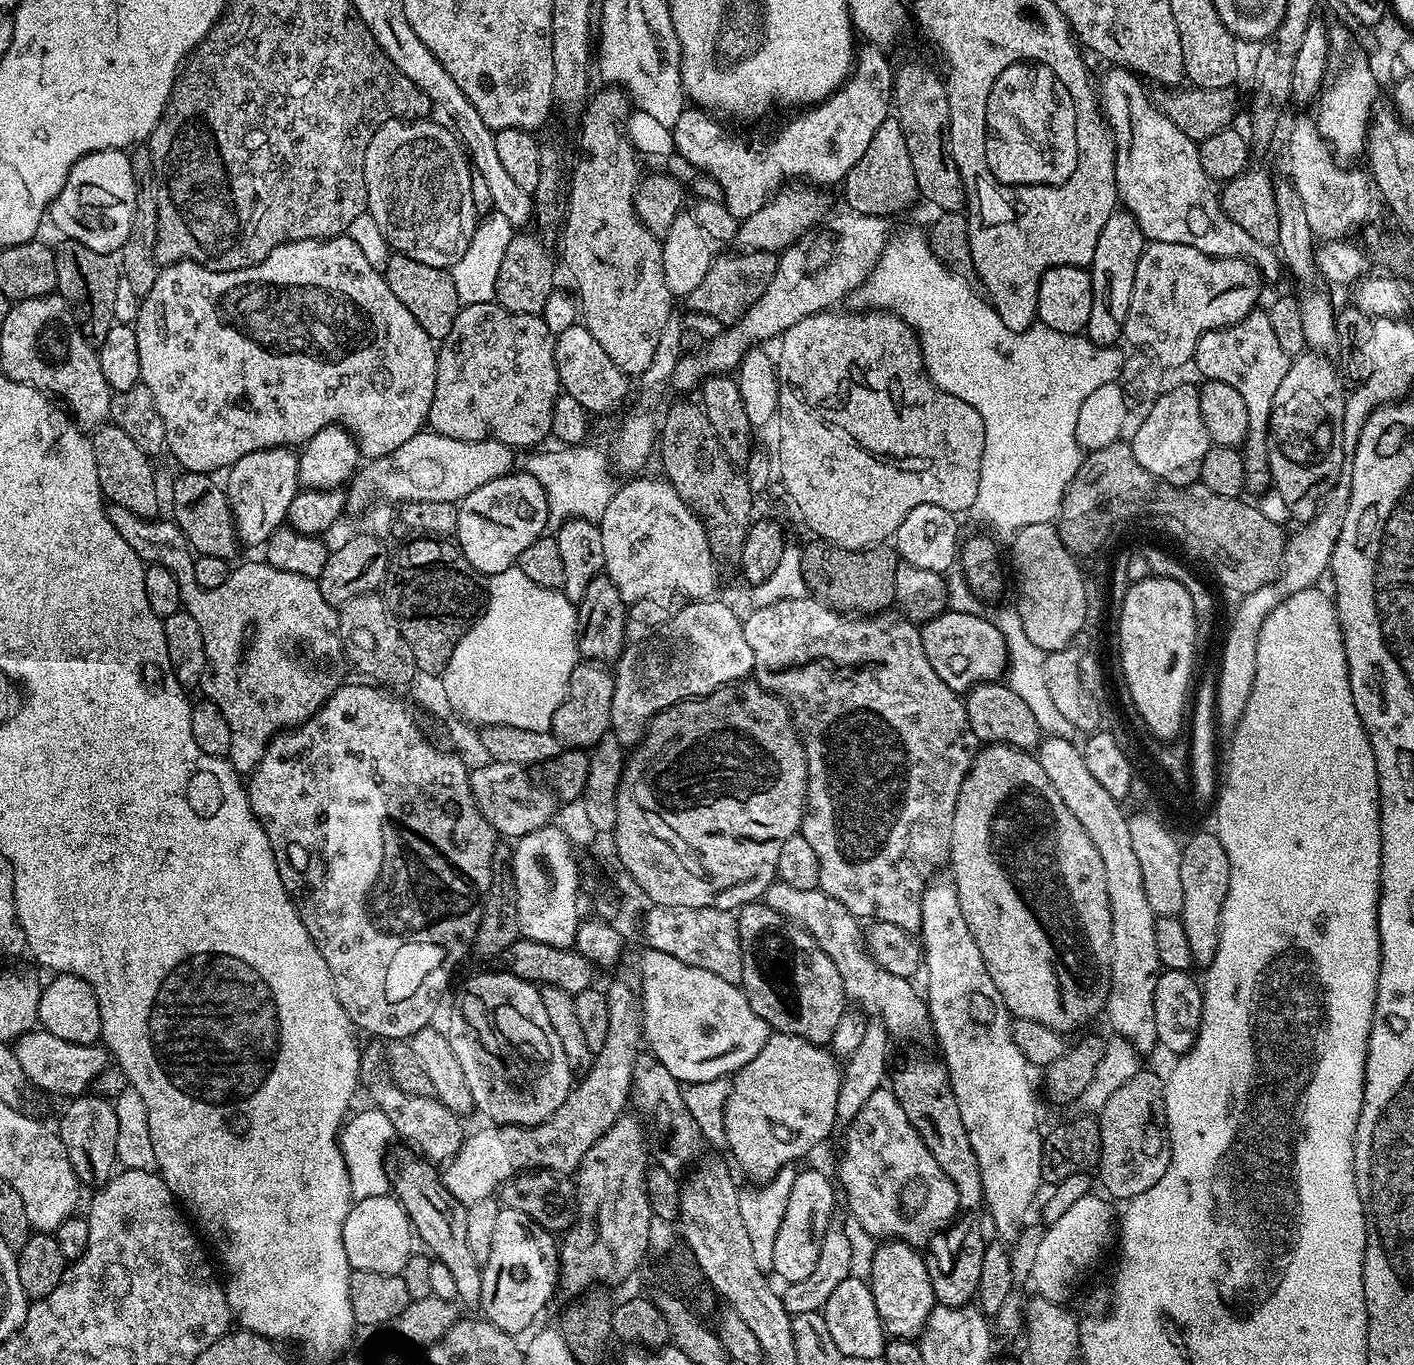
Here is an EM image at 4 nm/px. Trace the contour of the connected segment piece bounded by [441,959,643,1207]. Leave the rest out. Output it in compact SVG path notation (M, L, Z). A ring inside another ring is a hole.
M625 959L623 964L625 966L624 970L620 971L618 977L616 977L608 986L608 990L604 992L605 997L605 1007L604 1007L604 1023L607 1026L607 1032L604 1035L604 1040L595 1056L593 1057L593 1063L590 1065L590 1069L585 1073L584 1081L577 1083L571 1091L568 1092L567 1098L564 1100L562 1106L558 1108L550 1116L550 1118L544 1120L542 1123L538 1124L531 1124L531 1125L523 1125L523 1124L485 1124L486 1126L478 1129L476 1132L472 1133L472 1131L465 1137L462 1146L459 1148L458 1154L454 1156L452 1160L449 1160L445 1163L443 1170L441 1171L441 1180L443 1184L446 1186L448 1190L450 1190L453 1199L456 1202L460 1202L462 1206L467 1207L474 1201L477 1201L481 1198L486 1198L487 1196L492 1196L494 1193L499 1191L501 1185L508 1183L509 1180L513 1178L515 1175L523 1174L527 1171L533 1170L541 1170L541 1171L550 1171L555 1172L555 1174L559 1176L568 1176L580 1167L581 1160L586 1156L586 1152L590 1150L590 1147L600 1138L602 1135L607 1133L609 1129L612 1128L614 1121L618 1120L620 1116L623 1115L623 1112L627 1109L625 1108L627 1102L629 1105L631 1096L632 1096L632 1076L633 1076L633 1066L636 1062L636 1057L638 1055L638 1051L641 1049L639 1048L640 1044L642 1046L643 1041L643 1008L640 1005L639 1000L639 973L637 972L637 961L635 959L628 960Z

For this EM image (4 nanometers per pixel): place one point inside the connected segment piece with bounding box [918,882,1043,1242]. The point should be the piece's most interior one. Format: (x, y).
(989, 1076)

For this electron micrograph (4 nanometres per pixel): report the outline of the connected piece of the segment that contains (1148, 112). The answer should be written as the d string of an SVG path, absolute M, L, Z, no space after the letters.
M1140 98L1140 116L1148 116L1148 142L1142 144L1136 156L1134 174L1122 178L1122 190L1116 190L1119 203L1138 222L1145 241L1190 246L1207 256L1251 258L1261 269L1274 271L1278 266L1277 257L1272 257L1271 251L1257 244L1224 212L1213 181L1202 170L1197 141L1182 134L1155 103L1144 108L1146 101Z

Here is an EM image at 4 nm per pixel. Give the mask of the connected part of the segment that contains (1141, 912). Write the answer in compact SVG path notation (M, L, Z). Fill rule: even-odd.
M1127 846L1121 847L1120 856L1124 861L1116 860L1107 865L1108 873L1106 874L1106 886L1110 894L1110 902L1112 903L1112 985L1108 991L1108 1003L1106 1005L1106 1017L1112 1023L1111 1031L1119 1034L1128 1040L1141 1054L1152 1052L1158 1048L1158 1026L1154 1022L1154 986L1156 985L1156 977L1161 971L1162 965L1158 958L1158 946L1154 942L1154 926L1156 925L1157 915L1150 910L1150 906L1146 902L1146 894L1142 890L1142 870L1138 867L1138 858L1134 858L1134 850Z

